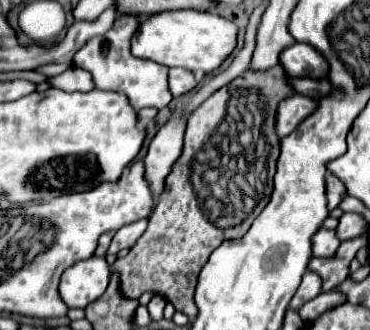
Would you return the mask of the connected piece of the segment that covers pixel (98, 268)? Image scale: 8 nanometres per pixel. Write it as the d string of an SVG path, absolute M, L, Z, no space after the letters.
M91 256L63 272L59 294L69 308L85 308L89 302L101 298L109 286L109 276L111 268L107 260Z

